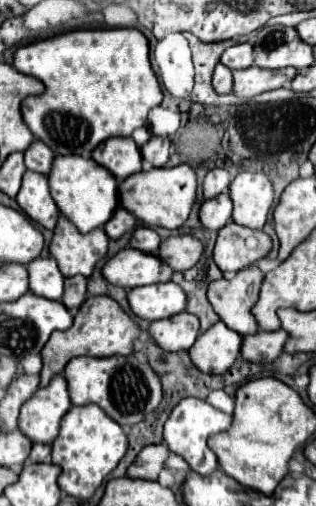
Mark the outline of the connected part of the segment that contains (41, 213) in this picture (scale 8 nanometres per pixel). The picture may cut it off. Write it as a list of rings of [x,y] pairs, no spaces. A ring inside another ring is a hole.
[[[26,171],[22,177],[22,187],[16,197],[20,209],[44,229],[54,229],[58,219],[58,207],[48,191],[48,179],[40,173]]]

